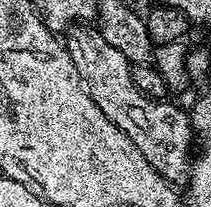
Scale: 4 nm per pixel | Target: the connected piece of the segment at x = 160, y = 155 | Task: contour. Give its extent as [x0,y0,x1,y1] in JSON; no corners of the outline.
[65,26,193,182]

